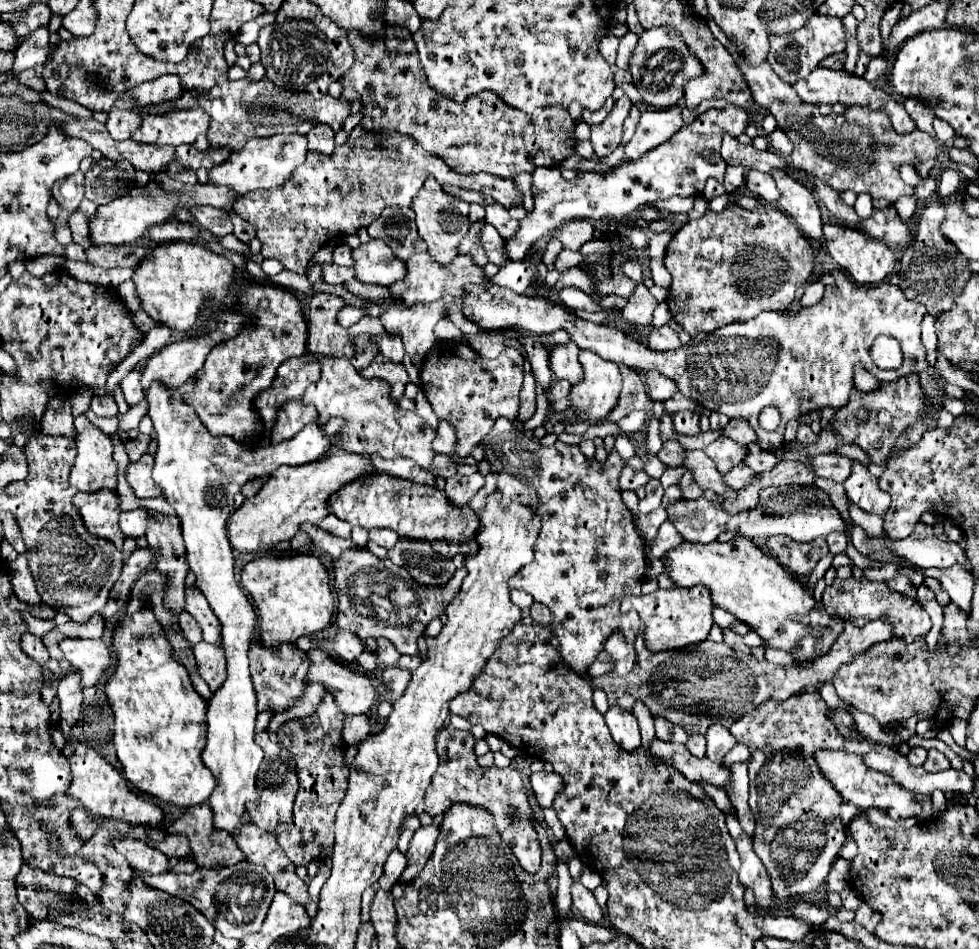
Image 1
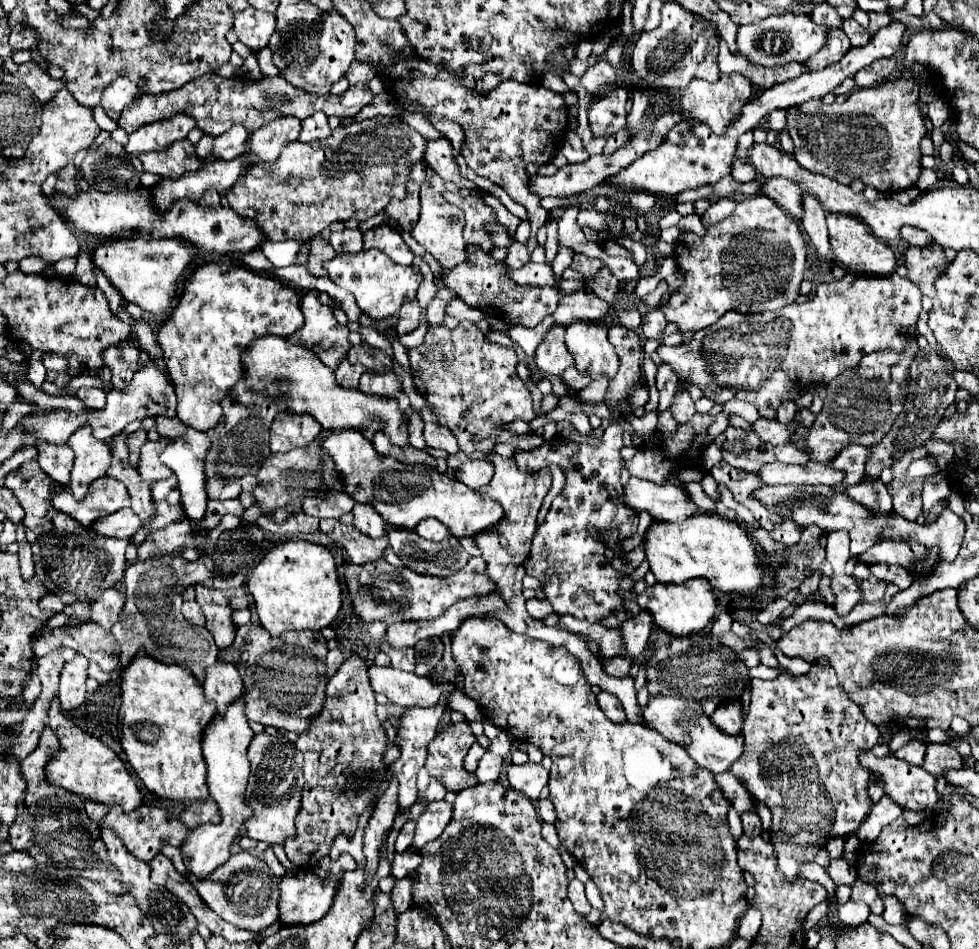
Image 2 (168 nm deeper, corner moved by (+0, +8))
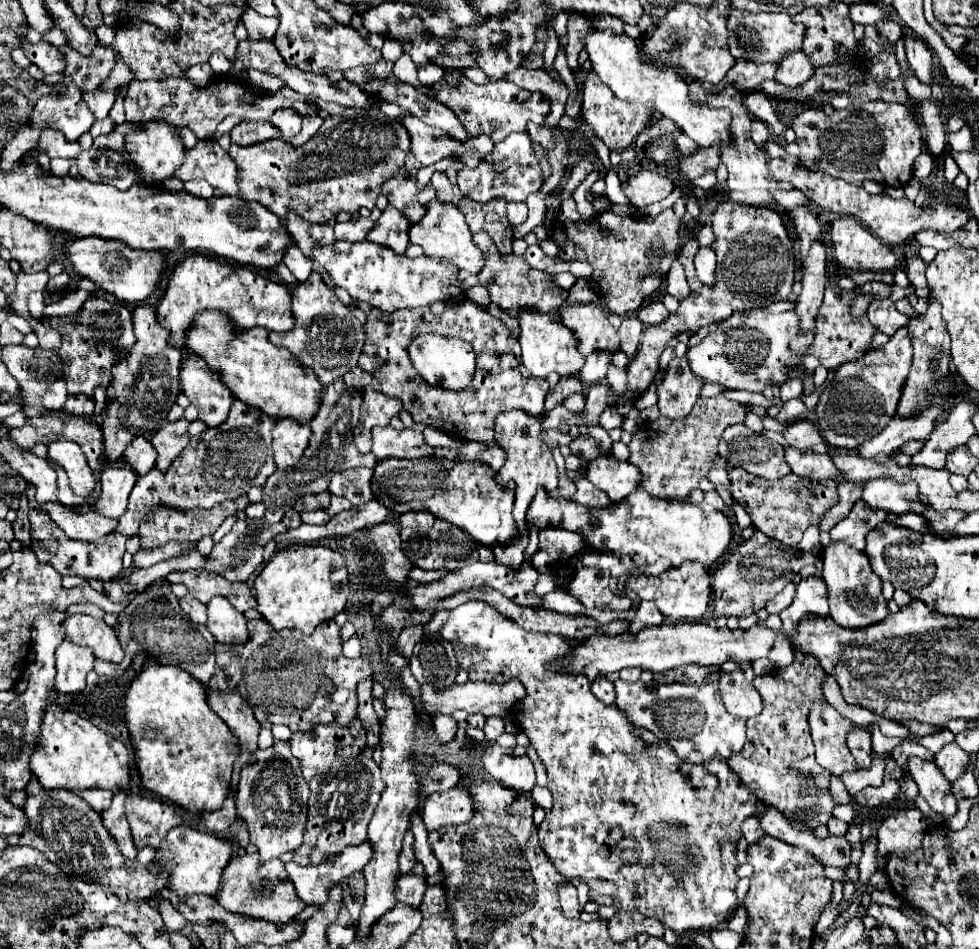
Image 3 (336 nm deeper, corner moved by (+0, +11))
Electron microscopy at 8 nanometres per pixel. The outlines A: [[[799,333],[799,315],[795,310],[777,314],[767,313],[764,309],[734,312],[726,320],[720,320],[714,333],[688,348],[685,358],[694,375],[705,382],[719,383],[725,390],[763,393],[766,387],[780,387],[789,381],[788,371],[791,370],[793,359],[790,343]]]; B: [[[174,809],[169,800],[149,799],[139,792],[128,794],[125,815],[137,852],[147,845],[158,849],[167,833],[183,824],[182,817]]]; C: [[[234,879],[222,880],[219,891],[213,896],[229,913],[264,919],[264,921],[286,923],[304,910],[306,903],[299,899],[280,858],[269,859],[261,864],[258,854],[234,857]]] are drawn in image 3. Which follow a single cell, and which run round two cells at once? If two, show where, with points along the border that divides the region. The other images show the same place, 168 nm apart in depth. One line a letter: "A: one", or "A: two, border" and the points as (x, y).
A: one
B: one
C: one

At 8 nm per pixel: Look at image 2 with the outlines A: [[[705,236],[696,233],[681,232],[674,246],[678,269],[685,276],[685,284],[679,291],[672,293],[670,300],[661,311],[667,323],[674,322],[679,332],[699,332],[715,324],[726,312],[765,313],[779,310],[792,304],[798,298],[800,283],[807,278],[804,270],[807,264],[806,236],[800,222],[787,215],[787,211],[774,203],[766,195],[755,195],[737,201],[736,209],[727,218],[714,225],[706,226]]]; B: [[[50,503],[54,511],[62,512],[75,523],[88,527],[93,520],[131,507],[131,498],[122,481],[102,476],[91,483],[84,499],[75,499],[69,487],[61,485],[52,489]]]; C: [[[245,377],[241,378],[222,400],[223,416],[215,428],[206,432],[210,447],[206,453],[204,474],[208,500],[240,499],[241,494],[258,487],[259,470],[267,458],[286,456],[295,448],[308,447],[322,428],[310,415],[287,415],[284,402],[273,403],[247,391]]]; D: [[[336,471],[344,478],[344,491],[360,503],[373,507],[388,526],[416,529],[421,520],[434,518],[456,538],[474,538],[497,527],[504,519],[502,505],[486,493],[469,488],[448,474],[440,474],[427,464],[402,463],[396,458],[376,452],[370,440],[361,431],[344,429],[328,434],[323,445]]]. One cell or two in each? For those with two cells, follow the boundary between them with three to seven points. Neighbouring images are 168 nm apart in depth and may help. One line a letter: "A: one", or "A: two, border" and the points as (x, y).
A: one
B: one
C: two, border (284, 410), (272, 420), (268, 429), (268, 444), (272, 455)
D: one

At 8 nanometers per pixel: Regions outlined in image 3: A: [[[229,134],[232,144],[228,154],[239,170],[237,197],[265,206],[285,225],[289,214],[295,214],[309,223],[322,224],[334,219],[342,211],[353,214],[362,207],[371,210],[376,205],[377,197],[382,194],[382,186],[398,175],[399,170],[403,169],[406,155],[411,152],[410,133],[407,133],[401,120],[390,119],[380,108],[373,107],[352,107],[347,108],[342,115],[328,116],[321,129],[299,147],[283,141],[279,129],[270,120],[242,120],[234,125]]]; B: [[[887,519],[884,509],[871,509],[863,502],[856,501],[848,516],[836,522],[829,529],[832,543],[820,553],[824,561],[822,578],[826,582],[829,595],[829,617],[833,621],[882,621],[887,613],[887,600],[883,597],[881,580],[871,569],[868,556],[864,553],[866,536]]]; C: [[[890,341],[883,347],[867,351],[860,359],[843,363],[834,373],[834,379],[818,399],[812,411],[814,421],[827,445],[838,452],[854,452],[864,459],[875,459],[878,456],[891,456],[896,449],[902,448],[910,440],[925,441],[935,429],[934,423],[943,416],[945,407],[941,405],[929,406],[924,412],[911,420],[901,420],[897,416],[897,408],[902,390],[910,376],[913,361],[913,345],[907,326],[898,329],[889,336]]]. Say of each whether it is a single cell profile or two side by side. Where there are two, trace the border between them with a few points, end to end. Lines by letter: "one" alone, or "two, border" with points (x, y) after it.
A: two, border (281, 138), (269, 138), (246, 146), (232, 144)
B: two, border (832, 540), (841, 540), (862, 550)
C: two, border (897, 416), (878, 434), (860, 444), (853, 451)

